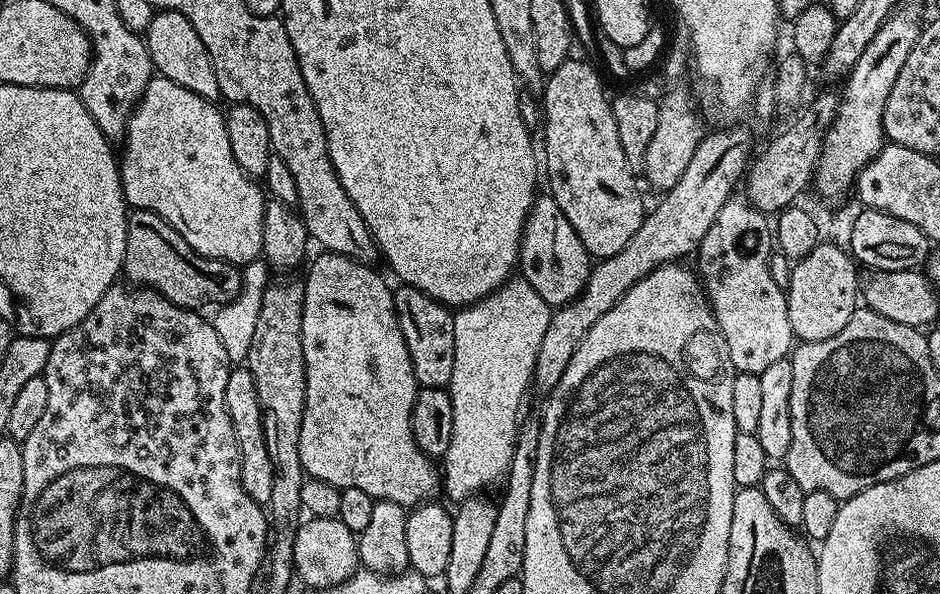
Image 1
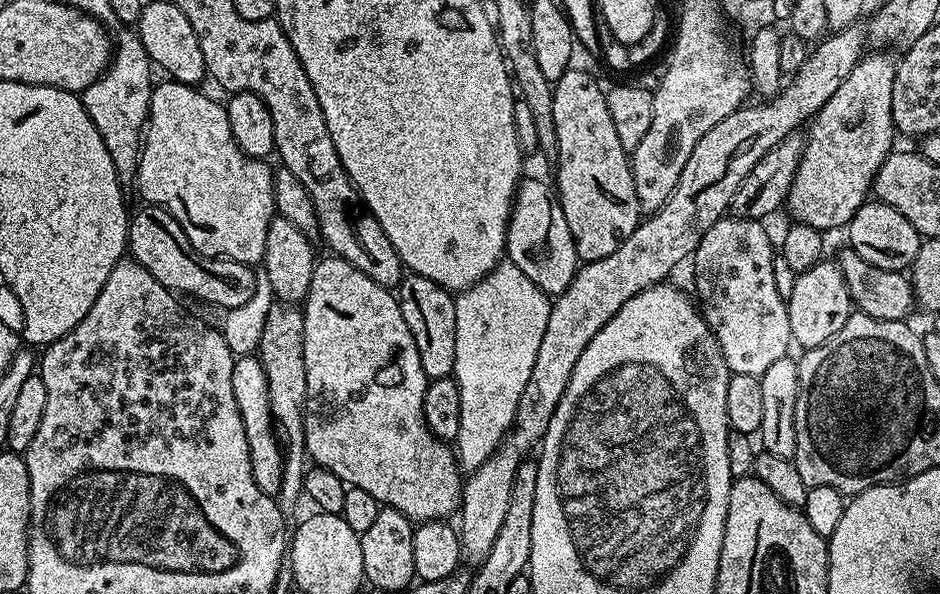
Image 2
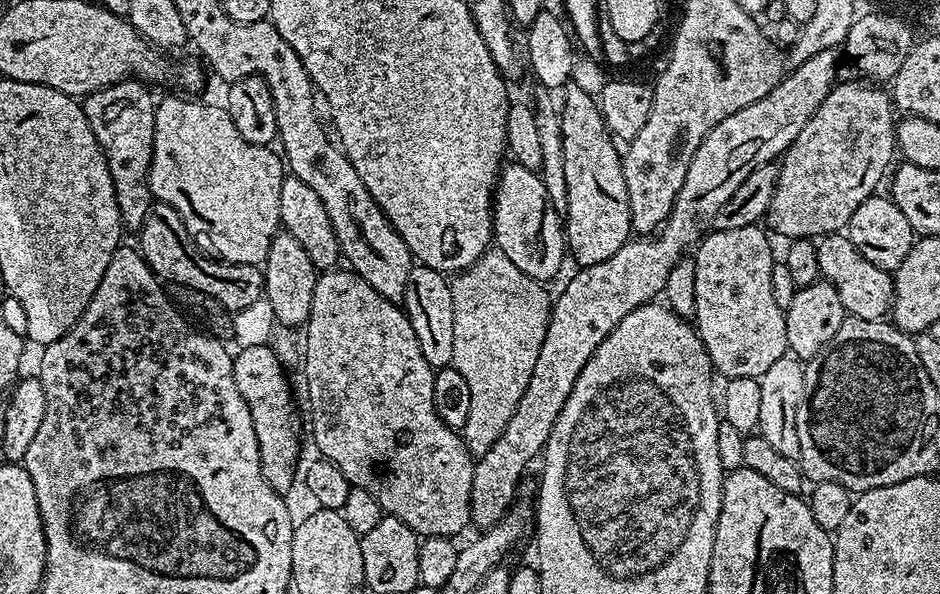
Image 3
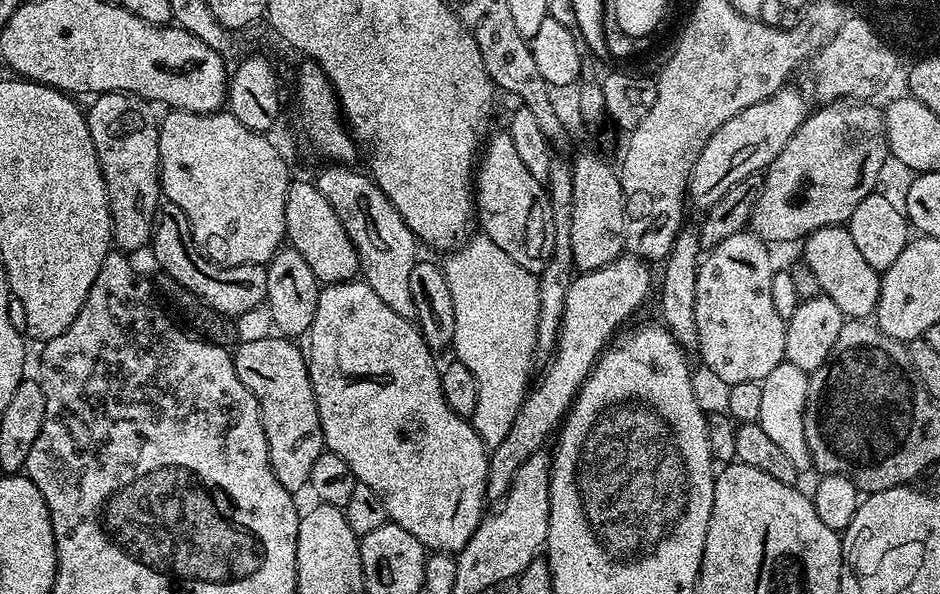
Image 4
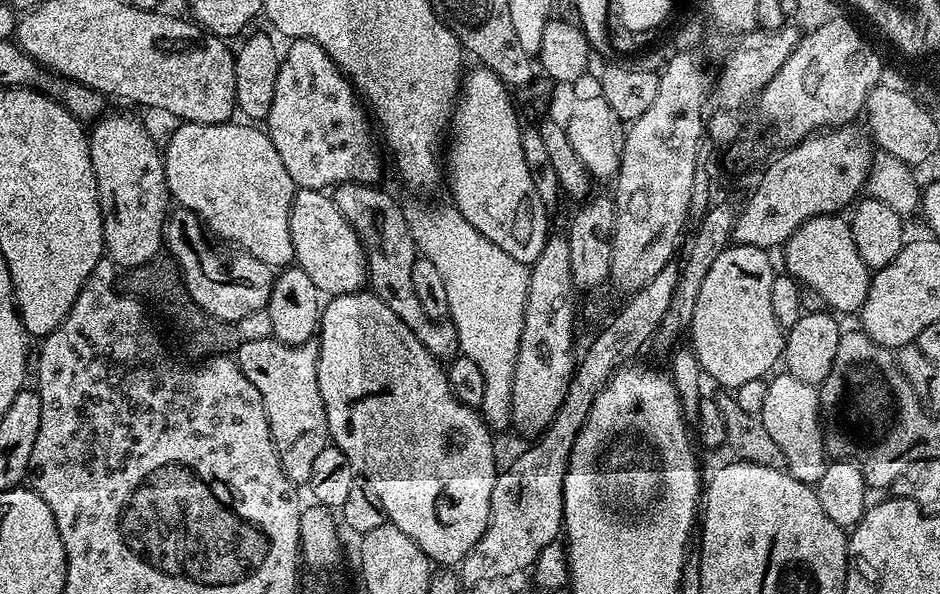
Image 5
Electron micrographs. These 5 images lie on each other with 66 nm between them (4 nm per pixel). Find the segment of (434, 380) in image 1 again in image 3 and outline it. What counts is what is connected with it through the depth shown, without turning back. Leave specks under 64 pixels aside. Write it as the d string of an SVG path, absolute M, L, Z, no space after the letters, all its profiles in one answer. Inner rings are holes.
M417 263L406 278L406 290L402 301L404 313L422 346L422 358L434 370L447 368L454 358L454 298L449 277L430 266Z

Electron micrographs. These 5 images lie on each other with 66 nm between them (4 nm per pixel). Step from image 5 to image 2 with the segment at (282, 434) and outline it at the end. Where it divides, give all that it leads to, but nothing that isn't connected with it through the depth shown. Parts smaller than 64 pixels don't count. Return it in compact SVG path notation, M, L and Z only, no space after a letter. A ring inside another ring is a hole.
M255 355L242 356L236 360L232 371L232 389L234 402L238 402L238 414L242 414L242 426L246 428L246 446L250 446L250 470L254 474L254 482L258 482L258 490L273 498L279 497L284 456L272 432L272 411L264 367Z

